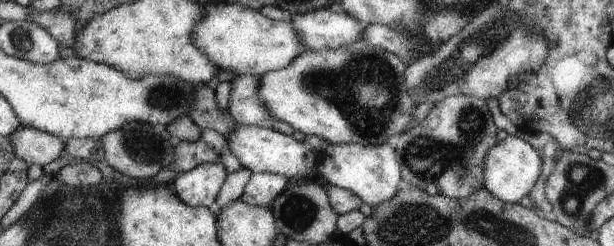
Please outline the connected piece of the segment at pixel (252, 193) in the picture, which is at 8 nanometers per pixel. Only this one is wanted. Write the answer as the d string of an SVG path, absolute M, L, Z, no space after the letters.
M252 172L249 184L245 187L245 192L240 199L243 203L254 206L269 206L279 194L284 193L286 183L288 183L288 177L284 175L269 172Z

